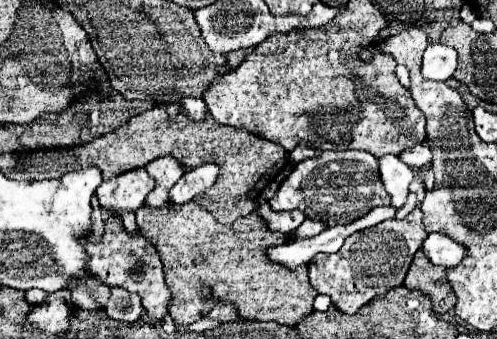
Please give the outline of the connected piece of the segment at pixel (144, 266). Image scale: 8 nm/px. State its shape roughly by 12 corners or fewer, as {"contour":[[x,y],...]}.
{"contour":[[114,212],[100,246],[86,244],[86,270],[106,286],[138,292],[160,320],[170,290],[158,250],[128,234]]}

